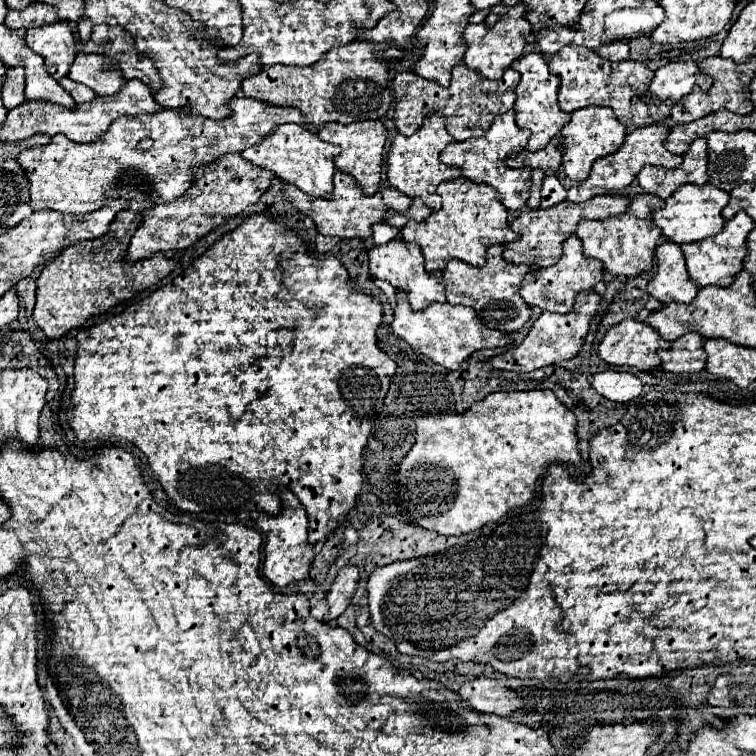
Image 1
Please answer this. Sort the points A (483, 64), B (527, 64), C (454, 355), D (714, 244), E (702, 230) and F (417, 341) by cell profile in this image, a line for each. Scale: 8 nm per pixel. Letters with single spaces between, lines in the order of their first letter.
A
B
C F
D
E

